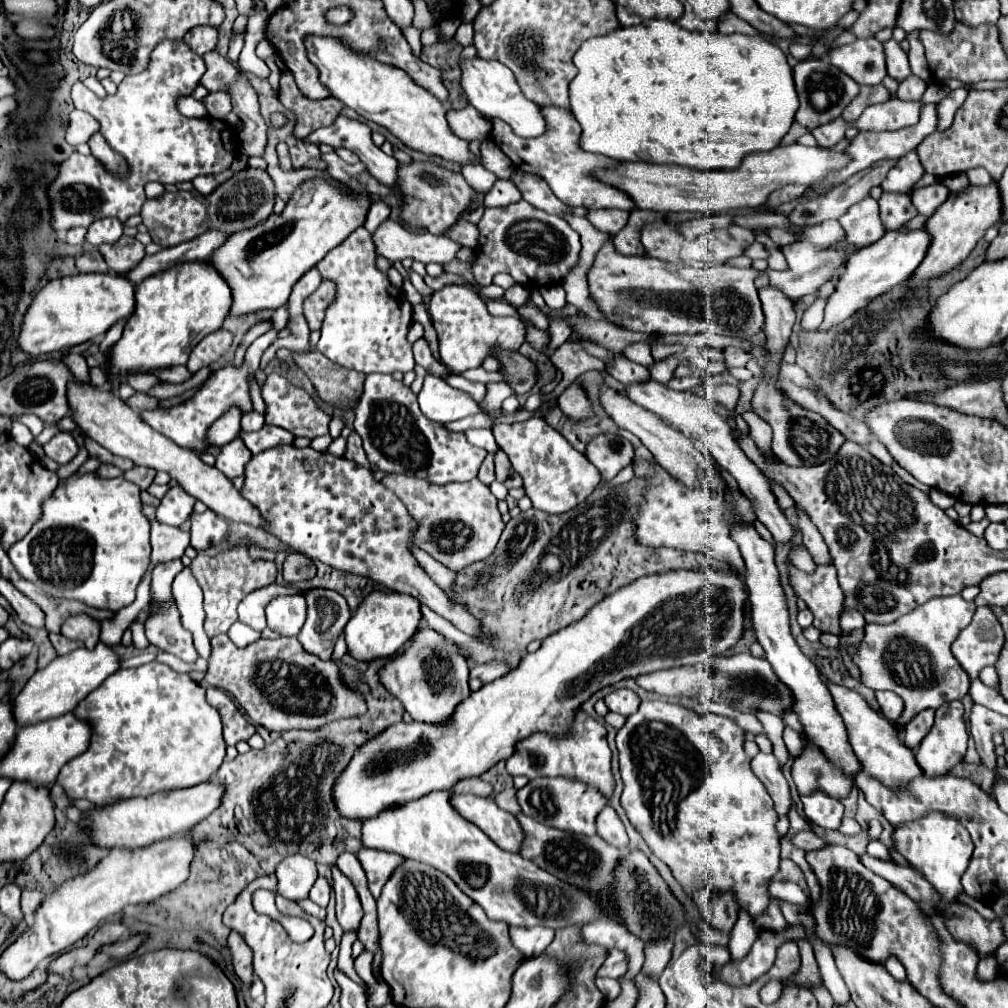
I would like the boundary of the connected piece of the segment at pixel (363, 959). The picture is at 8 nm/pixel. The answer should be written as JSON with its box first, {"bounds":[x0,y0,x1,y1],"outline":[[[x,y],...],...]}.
{"bounds":[356,949,376,983],"outline":[[[364,949],[356,959],[356,973],[366,981],[366,983],[376,983],[376,979],[372,977],[372,953],[368,949]]]}

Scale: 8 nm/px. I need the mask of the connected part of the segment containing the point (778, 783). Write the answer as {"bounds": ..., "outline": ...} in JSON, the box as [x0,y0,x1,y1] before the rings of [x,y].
{"bounds":[752,753,792,815],"outline":[[[758,753],[752,759],[752,771],[764,783],[770,797],[774,799],[774,809],[780,815],[788,815],[792,805],[792,795],[778,759],[772,753]]]}

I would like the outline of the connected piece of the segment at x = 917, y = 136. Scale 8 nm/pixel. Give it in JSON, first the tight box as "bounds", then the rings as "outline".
{"bounds":[814,103,938,187],"outline":[[[928,103],[928,105],[922,107],[920,121],[918,121],[916,125],[912,125],[912,127],[904,127],[904,129],[900,129],[900,131],[880,131],[880,133],[876,133],[876,131],[860,131],[860,133],[852,139],[852,145],[846,149],[846,153],[852,155],[850,165],[846,165],[846,169],[842,169],[842,171],[834,173],[834,177],[830,177],[830,181],[822,181],[822,185],[814,185],[814,187],[832,187],[832,185],[838,185],[838,183],[846,181],[850,175],[854,175],[854,173],[858,173],[858,171],[870,167],[872,163],[876,163],[876,161],[880,161],[880,159],[898,159],[898,157],[906,155],[910,149],[916,149],[918,143],[920,143],[926,135],[934,133],[936,129],[938,129],[936,103]]]}

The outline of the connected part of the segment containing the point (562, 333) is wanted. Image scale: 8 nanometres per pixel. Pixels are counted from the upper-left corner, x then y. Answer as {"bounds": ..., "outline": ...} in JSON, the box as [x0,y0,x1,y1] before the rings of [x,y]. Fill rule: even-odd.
{"bounds":[548,317,571,355],"outline":[[[560,317],[549,320],[549,325],[550,328],[553,328],[553,338],[551,338],[549,343],[548,355],[561,346],[571,334],[570,326]]]}

